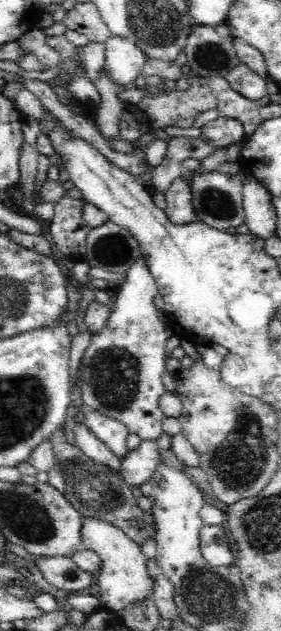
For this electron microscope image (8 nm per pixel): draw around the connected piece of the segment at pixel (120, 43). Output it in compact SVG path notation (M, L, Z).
M115 35L104 43L106 48L104 67L121 91L125 90L128 84L141 82L140 72L148 61L143 50L135 42Z

